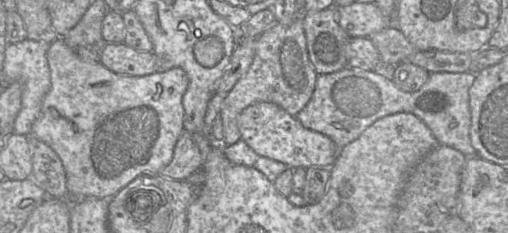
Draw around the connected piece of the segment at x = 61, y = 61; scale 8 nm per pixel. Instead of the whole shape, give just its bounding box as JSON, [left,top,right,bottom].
[32,37,189,198]

